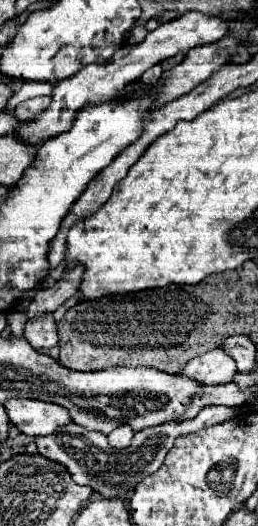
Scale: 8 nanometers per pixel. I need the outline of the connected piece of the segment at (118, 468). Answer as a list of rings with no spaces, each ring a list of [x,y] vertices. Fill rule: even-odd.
[[[206,406],[200,410],[200,414],[192,420],[184,420],[184,422],[168,422],[168,424],[160,424],[154,428],[144,428],[140,432],[134,434],[132,444],[126,448],[126,456],[124,450],[114,450],[112,446],[108,446],[108,440],[104,434],[100,432],[90,432],[80,424],[74,424],[70,430],[70,436],[38,436],[34,442],[38,446],[38,452],[50,460],[56,460],[60,464],[64,464],[72,478],[76,480],[76,484],[84,484],[84,486],[92,486],[94,492],[100,492],[104,498],[124,498],[130,500],[134,494],[134,488],[152,472],[156,472],[162,462],[164,456],[168,454],[168,450],[172,448],[172,442],[188,432],[198,432],[202,428],[220,424],[224,420],[230,420],[238,414],[236,408],[228,408],[228,406]]]

